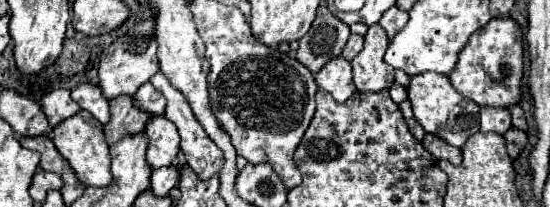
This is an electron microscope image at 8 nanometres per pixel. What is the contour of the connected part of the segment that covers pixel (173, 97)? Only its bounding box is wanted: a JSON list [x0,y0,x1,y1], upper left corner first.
[150,72,224,180]

